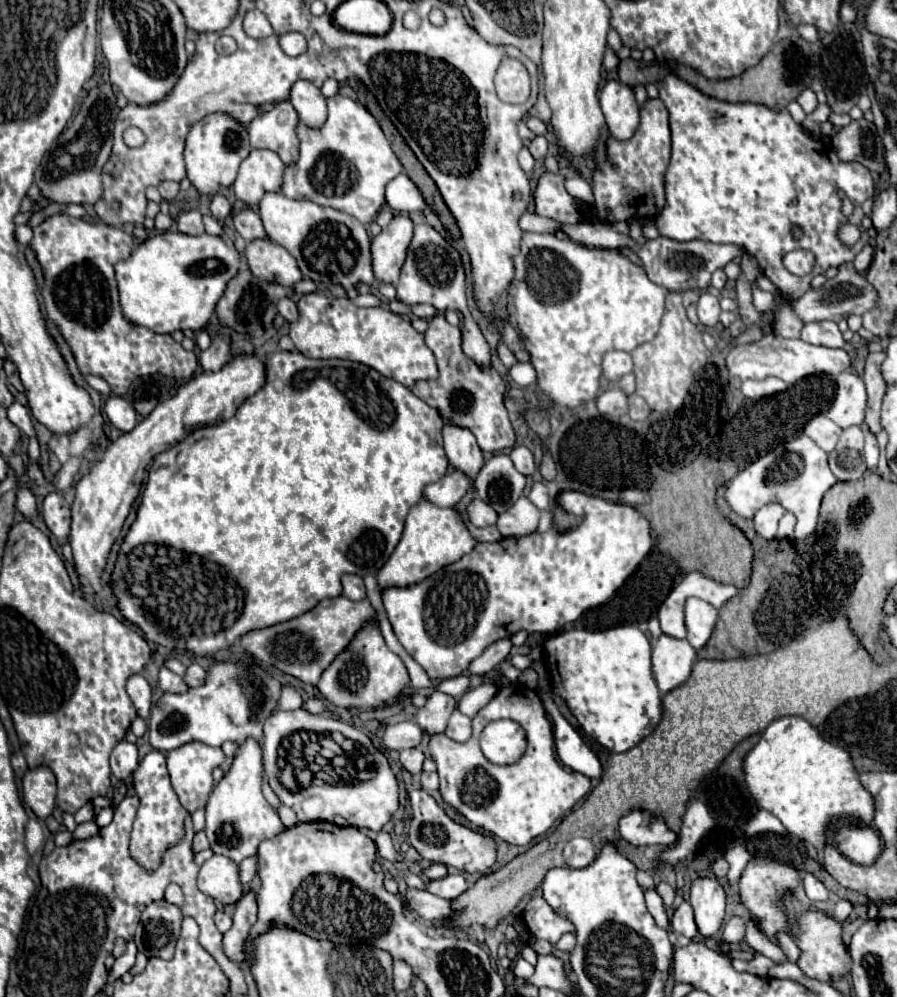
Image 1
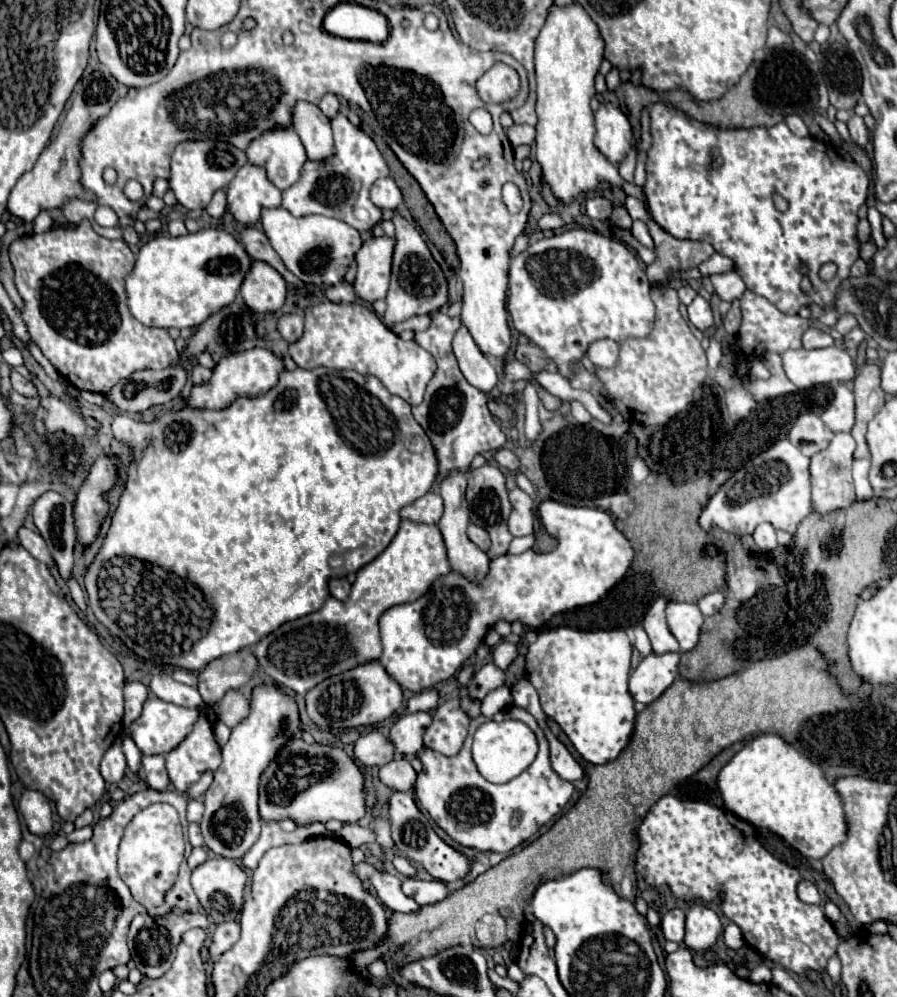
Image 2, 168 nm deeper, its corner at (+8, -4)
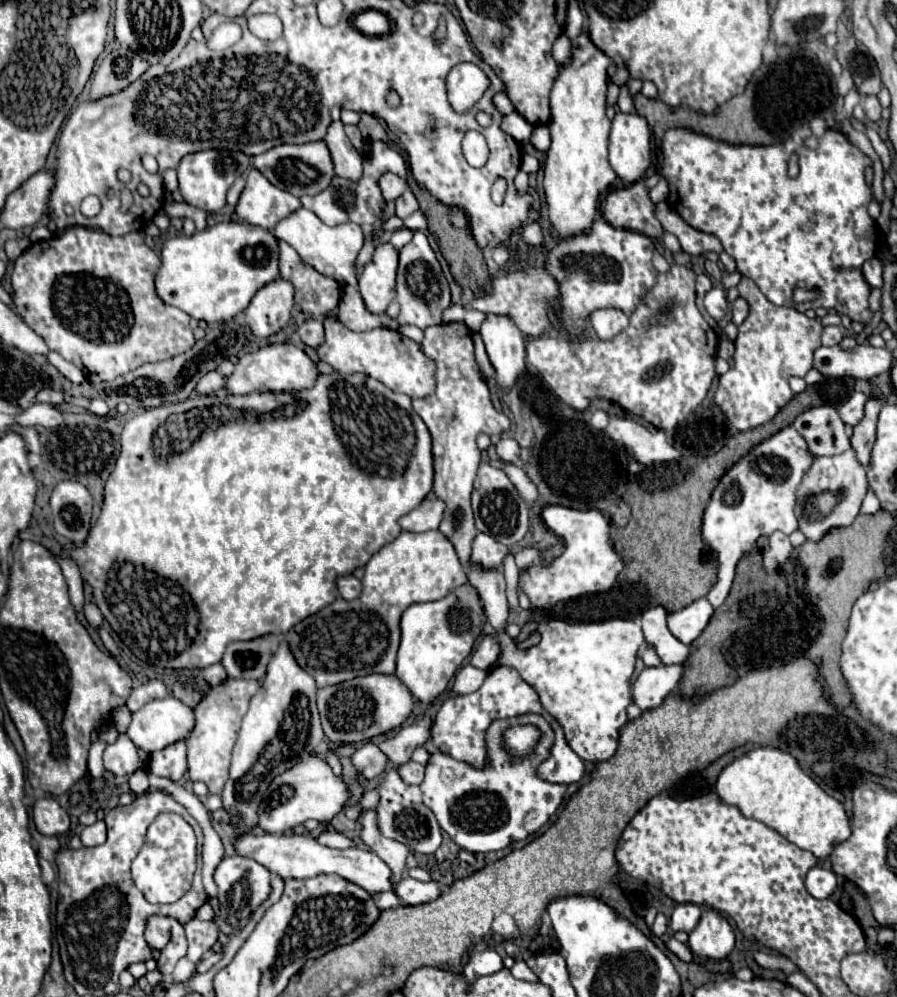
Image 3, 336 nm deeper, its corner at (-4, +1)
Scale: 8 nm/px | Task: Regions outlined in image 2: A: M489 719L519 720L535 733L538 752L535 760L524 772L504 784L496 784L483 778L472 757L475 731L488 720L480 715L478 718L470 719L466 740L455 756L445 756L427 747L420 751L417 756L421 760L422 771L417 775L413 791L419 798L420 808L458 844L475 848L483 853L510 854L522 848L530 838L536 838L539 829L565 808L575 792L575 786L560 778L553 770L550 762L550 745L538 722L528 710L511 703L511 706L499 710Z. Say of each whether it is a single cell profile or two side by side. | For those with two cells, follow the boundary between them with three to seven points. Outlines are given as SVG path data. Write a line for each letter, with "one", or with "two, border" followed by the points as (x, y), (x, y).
A: one

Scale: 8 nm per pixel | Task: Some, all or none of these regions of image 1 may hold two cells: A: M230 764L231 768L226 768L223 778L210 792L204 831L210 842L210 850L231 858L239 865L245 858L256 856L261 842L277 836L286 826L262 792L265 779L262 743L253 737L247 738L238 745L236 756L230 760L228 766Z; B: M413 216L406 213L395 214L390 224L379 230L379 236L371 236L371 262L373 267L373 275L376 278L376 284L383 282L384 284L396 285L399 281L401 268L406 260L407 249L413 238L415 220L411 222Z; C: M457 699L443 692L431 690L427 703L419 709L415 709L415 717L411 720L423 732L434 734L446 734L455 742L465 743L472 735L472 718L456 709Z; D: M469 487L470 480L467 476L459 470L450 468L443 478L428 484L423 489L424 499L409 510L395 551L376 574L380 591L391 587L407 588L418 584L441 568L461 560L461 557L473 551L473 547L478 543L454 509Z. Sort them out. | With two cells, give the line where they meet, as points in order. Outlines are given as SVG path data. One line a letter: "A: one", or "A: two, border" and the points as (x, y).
A: one
B: one
C: two, border (456, 710), (448, 717), (444, 729), (445, 732)
D: two, border (423, 499), (440, 507), (453, 508)

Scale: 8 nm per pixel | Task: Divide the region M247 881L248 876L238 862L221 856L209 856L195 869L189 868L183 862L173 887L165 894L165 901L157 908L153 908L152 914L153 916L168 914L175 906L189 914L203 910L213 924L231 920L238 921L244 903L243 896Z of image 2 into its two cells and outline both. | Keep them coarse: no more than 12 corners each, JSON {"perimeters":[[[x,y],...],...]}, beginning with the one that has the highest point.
{"perimeters":[[[209,856],[190,881],[213,924],[240,919],[248,876]],[[183,862],[165,901],[153,916],[174,906],[189,914],[201,911],[190,881],[192,869]]]}

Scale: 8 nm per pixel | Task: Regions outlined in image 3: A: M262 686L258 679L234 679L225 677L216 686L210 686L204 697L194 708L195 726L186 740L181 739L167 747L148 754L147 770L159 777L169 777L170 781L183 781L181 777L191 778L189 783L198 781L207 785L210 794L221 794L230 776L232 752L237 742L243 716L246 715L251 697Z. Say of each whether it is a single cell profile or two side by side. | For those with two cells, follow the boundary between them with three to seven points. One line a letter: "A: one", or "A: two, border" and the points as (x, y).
A: two, border (186, 740), (186, 757), (187, 774)

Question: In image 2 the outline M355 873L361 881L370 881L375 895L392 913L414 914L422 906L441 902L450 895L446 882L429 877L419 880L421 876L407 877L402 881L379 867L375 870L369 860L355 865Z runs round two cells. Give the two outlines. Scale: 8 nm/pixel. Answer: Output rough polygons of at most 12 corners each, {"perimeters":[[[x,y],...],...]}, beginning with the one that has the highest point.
{"perimeters":[[[370,861],[355,865],[361,881],[388,912],[414,914],[422,906],[402,890],[402,880]],[[421,876],[402,881],[403,893],[421,906],[450,895],[446,882]]]}

